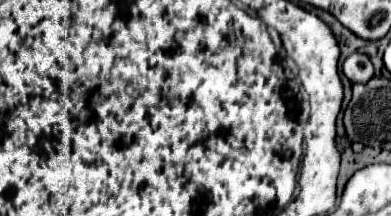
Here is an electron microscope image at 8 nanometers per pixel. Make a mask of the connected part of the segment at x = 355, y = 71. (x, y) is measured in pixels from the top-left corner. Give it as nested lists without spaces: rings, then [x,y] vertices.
[[[358,52],[346,58],[342,70],[350,82],[358,82],[358,84],[364,84],[374,76],[374,68],[372,68],[370,58],[366,54],[358,54]]]

